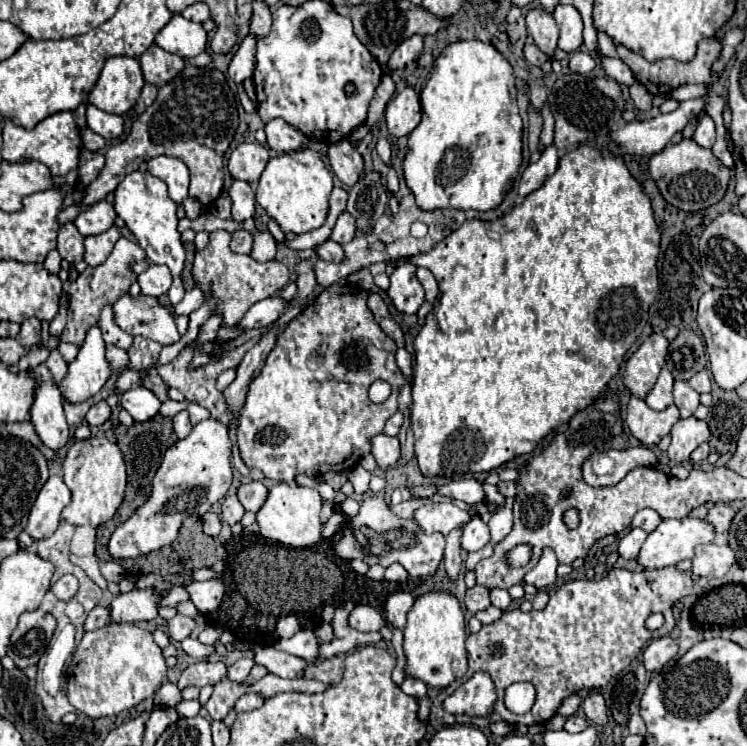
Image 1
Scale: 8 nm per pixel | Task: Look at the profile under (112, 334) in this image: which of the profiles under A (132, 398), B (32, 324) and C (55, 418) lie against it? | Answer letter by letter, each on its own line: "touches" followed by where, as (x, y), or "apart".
A: apart
B: apart
C: apart

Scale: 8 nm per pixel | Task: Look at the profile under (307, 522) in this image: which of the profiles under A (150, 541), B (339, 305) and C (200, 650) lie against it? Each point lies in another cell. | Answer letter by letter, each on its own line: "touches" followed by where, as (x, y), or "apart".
A: apart
B: touches (282, 481)
C: apart

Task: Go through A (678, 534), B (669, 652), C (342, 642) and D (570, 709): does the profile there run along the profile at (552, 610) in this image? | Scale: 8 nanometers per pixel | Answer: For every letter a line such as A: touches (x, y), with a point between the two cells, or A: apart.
A: touches (659, 567)
B: touches (654, 639)
C: apart
D: touches (564, 699)

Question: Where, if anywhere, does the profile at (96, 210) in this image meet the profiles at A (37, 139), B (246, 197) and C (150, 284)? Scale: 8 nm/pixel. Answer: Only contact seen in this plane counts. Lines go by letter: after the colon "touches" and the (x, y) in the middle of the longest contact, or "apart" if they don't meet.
A: apart
B: apart
C: apart

